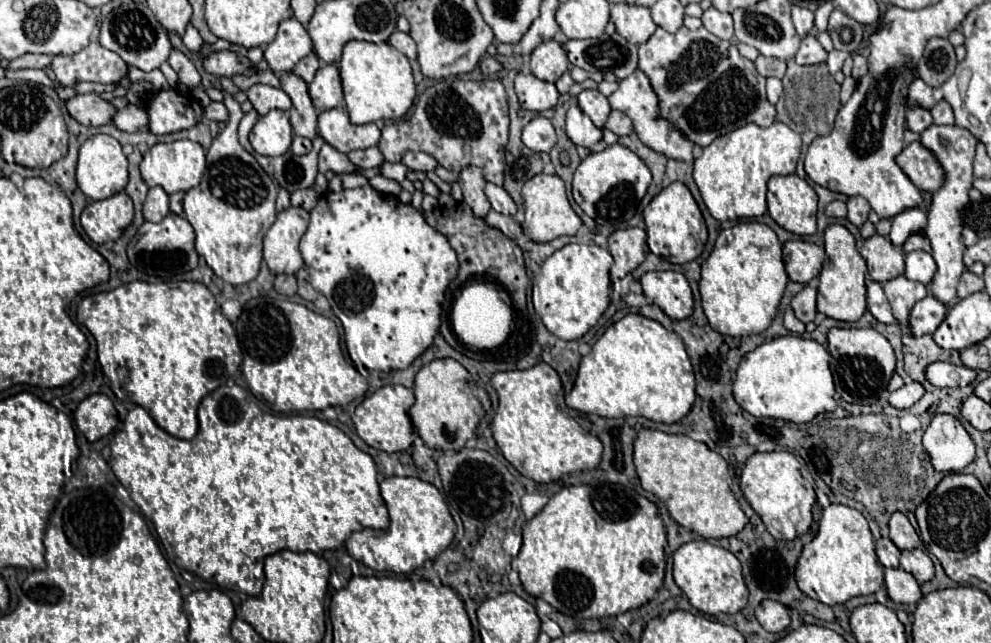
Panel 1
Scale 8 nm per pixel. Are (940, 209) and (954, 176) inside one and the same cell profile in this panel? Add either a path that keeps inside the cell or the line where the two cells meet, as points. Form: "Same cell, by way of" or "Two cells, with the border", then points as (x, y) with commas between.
Same cell, by way of (949, 193)

